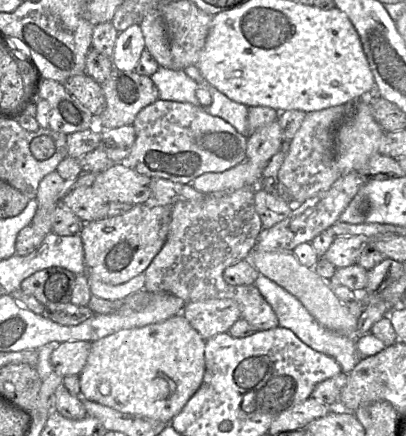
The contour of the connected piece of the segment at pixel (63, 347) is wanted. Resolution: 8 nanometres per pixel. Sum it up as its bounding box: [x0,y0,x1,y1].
[51,340,92,377]

